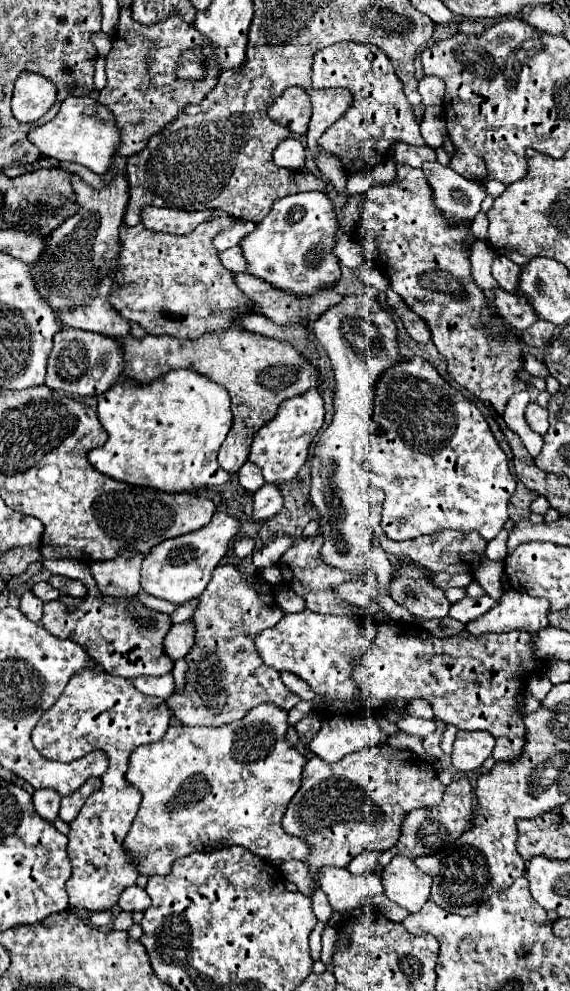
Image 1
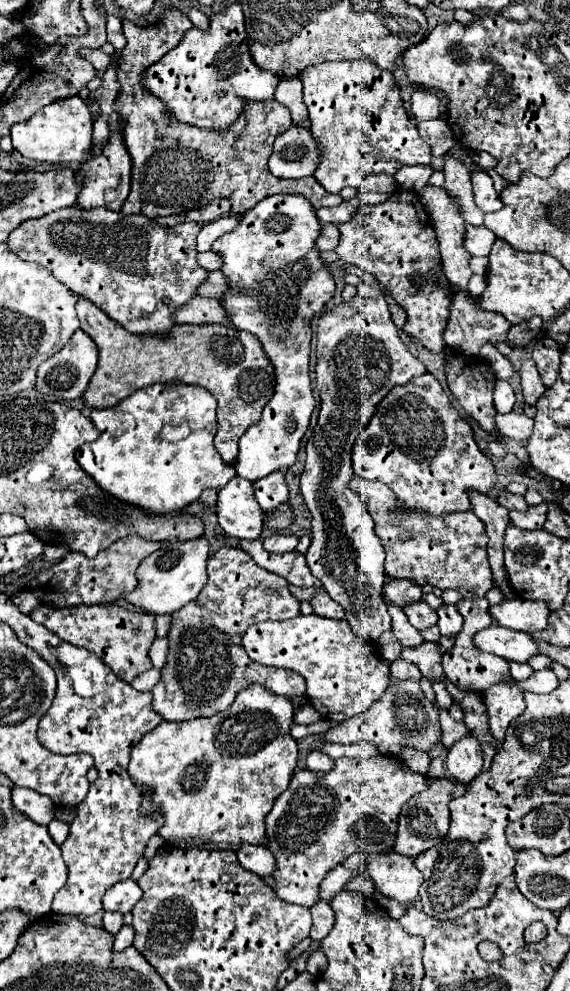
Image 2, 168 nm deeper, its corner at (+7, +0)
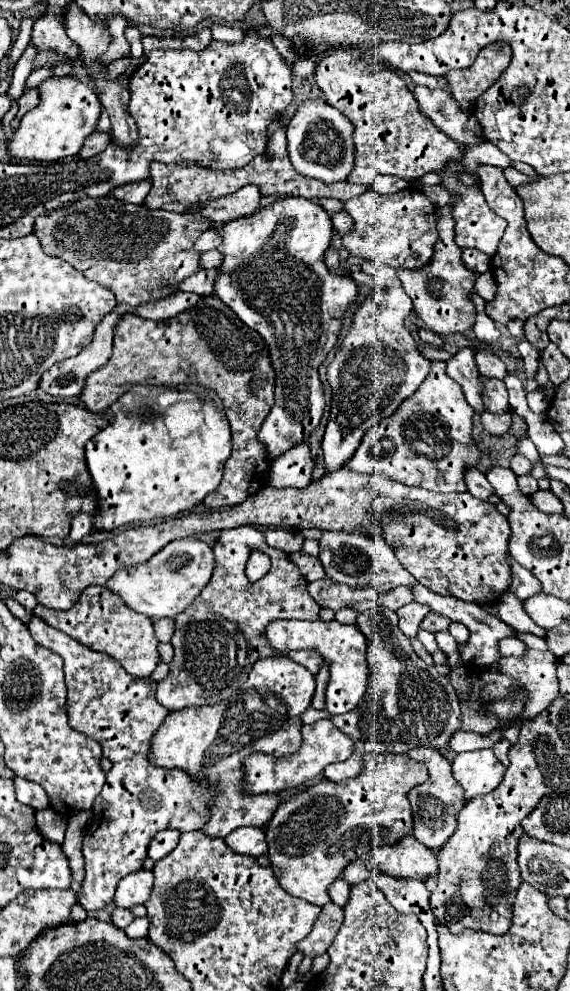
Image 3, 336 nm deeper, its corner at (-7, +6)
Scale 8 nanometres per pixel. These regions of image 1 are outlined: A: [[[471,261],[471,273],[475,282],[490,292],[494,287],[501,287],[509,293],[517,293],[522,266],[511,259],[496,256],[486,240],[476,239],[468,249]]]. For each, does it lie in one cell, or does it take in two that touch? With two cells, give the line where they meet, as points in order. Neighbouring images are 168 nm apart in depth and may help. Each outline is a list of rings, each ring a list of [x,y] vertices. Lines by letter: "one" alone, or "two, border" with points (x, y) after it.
A: two, border (495, 255), (491, 263), (491, 274), (498, 285)

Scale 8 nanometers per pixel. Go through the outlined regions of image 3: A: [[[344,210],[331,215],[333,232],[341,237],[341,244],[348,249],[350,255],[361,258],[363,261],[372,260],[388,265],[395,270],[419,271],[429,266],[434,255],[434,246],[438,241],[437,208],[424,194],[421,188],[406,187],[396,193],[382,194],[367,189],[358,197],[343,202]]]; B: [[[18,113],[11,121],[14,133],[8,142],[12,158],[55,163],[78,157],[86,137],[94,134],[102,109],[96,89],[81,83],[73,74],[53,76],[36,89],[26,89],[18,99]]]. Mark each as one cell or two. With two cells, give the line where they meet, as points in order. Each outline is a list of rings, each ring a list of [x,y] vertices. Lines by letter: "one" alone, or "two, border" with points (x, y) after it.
A: two, border (344, 210), (353, 221), (353, 226), (341, 238)
B: two, border (37, 88), (39, 93), (37, 105), (21, 117), (15, 130)

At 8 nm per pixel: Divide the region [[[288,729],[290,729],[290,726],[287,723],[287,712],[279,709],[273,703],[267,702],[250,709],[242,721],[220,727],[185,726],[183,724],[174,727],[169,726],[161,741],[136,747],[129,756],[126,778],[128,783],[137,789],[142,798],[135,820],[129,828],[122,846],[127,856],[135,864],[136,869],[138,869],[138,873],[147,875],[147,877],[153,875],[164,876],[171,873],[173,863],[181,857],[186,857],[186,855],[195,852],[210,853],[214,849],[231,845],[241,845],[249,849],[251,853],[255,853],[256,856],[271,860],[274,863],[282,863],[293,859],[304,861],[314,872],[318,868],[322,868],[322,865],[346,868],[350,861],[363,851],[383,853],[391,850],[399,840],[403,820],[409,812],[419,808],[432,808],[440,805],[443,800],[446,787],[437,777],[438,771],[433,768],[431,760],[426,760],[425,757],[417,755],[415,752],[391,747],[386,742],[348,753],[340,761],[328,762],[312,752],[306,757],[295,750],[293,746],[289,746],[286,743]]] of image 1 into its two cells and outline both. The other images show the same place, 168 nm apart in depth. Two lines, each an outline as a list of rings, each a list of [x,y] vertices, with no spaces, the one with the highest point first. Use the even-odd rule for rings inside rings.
[[[267,702],[250,709],[242,721],[220,727],[169,726],[161,741],[136,747],[129,756],[126,778],[142,798],[122,846],[138,873],[164,876],[181,857],[231,845],[241,845],[274,863],[293,859],[307,863],[311,844],[282,829],[283,814],[299,790],[307,762],[306,756],[286,743],[288,729],[287,712]]]
[[[387,742],[348,753],[336,762],[325,761],[310,752],[299,790],[283,814],[282,829],[311,844],[307,864],[312,871],[316,872],[322,865],[346,868],[363,851],[383,853],[391,850],[399,840],[403,820],[409,812],[440,805],[446,787],[437,776],[438,771],[433,768],[431,760],[409,750],[391,747]]]

